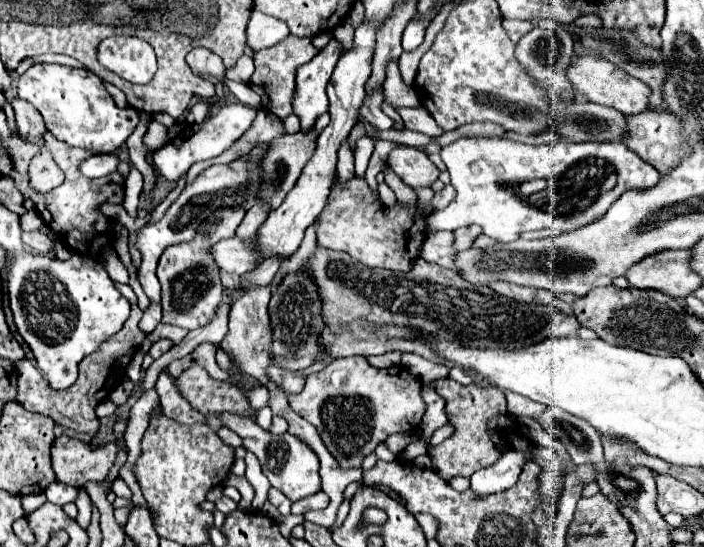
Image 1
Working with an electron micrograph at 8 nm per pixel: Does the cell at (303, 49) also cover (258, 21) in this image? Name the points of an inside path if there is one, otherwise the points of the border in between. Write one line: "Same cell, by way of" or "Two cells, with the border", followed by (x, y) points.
Two cells, with the border (253, 52), (274, 47), (274, 45), (281, 43), (291, 34)

